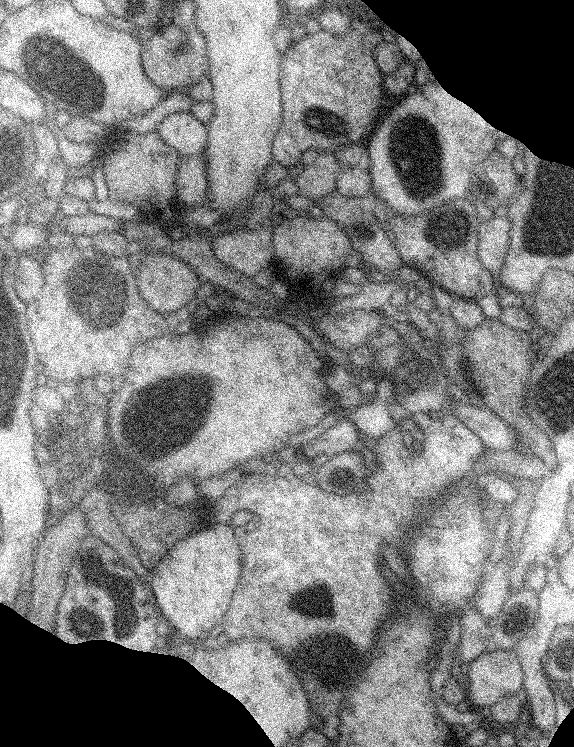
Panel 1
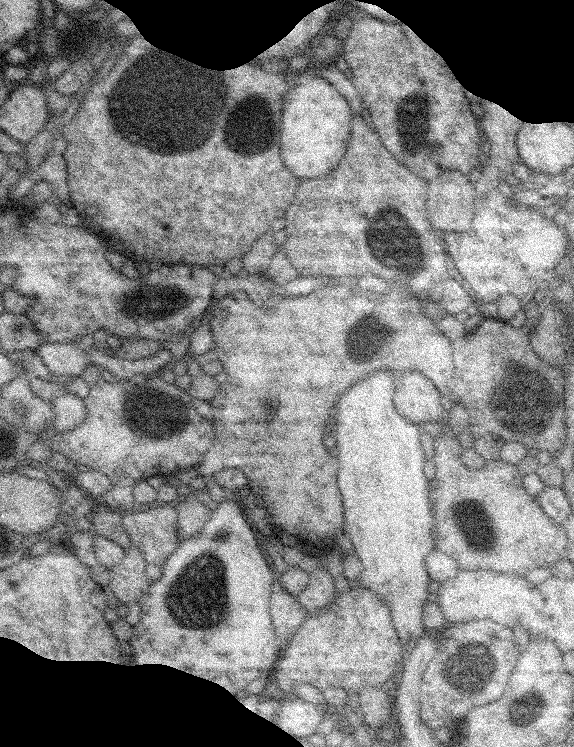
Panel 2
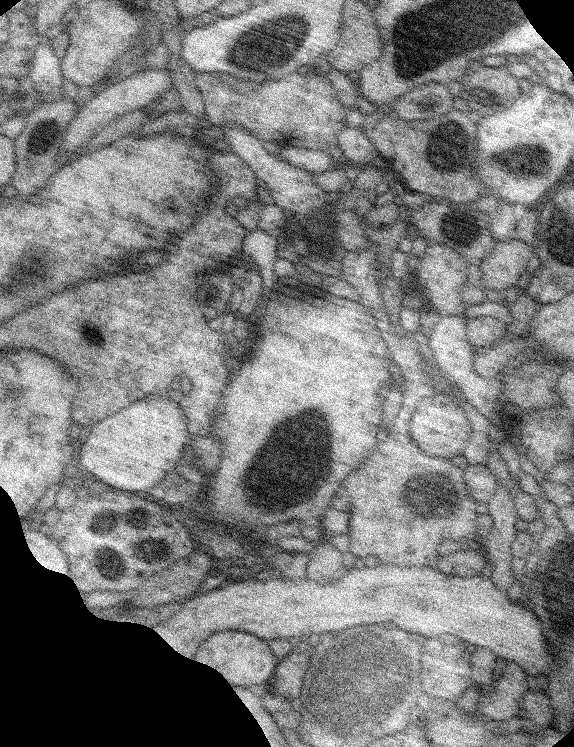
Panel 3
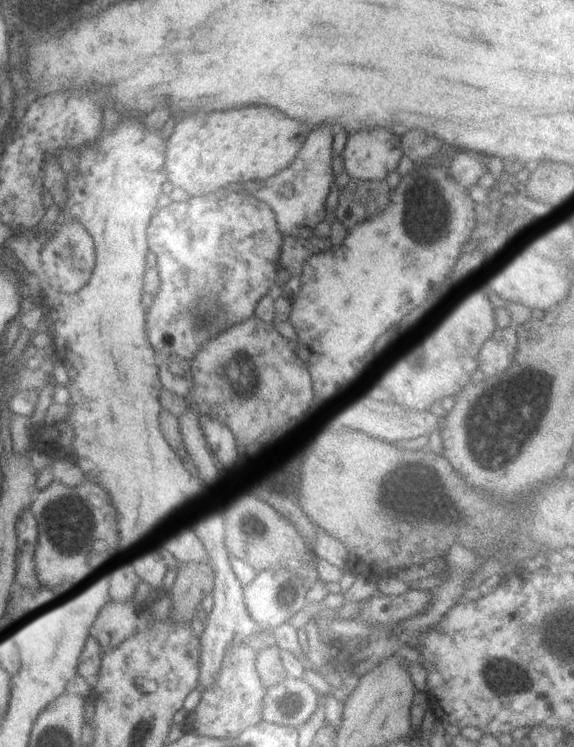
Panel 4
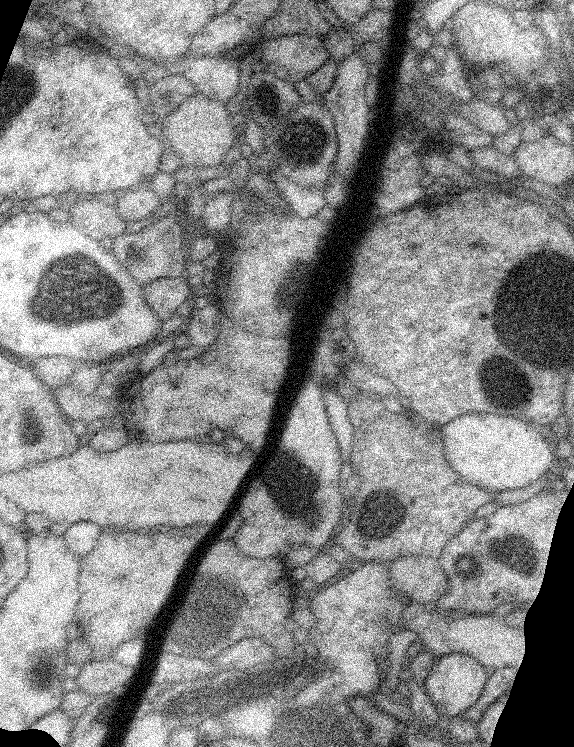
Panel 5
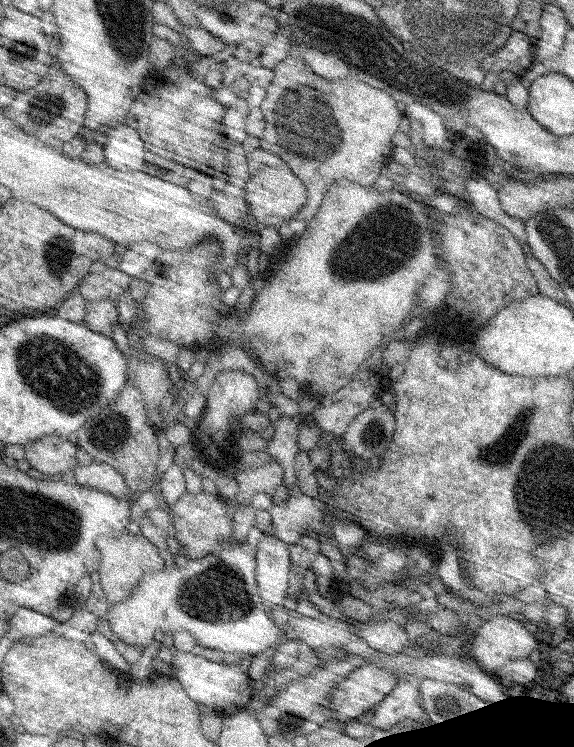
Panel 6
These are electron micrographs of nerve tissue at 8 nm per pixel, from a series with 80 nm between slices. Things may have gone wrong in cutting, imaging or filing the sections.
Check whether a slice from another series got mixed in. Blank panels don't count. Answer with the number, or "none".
4

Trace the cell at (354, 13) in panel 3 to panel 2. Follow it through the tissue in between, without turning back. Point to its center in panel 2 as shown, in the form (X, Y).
(27, 504)

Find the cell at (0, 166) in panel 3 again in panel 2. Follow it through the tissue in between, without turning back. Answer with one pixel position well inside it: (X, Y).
(24, 114)

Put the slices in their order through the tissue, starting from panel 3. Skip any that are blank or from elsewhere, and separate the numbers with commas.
3, 1, 6, 5, 2

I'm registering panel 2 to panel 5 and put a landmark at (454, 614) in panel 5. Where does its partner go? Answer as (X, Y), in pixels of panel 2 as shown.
(482, 155)

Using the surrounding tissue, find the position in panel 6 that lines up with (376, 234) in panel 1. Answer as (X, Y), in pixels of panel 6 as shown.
(139, 362)

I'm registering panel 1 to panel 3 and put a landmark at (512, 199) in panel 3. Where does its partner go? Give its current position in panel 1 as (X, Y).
(380, 166)

